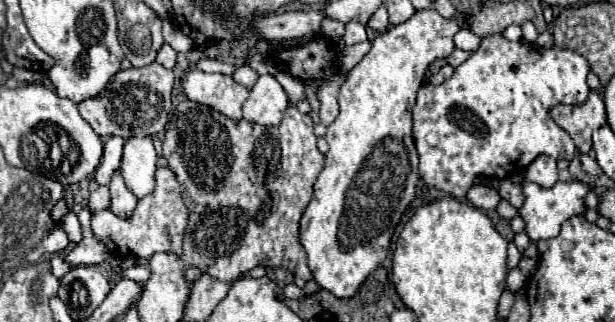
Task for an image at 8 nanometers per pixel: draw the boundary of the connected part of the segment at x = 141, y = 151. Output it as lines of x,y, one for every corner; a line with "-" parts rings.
132,136
126,140
120,170
128,190
134,192
138,198
154,190
156,162
158,162
158,154
154,150
154,142
150,136
144,138

